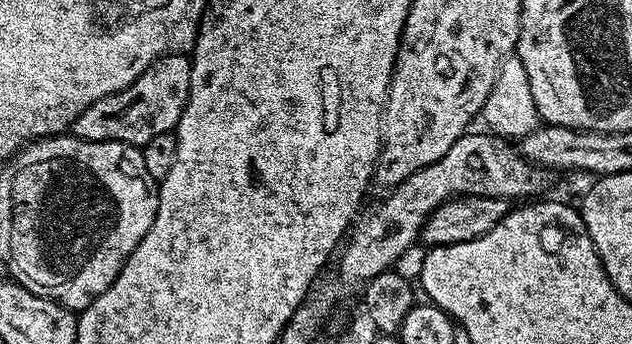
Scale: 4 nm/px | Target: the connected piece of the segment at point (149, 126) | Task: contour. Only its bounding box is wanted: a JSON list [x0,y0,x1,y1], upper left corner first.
[71,53,191,145]

